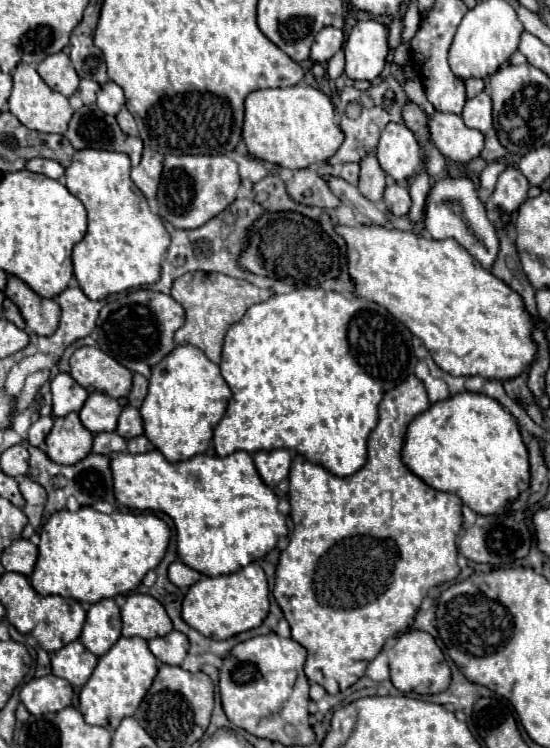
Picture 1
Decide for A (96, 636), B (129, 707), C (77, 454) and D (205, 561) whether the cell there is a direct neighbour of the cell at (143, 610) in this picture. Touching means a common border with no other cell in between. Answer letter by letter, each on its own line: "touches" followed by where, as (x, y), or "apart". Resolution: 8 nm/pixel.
A: touches (120, 619)
B: touches (135, 636)
C: apart
D: apart

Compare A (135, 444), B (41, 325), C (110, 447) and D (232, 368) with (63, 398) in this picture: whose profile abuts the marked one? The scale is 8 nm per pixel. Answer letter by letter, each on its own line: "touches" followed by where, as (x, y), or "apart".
A: apart
B: apart
C: apart
D: apart

